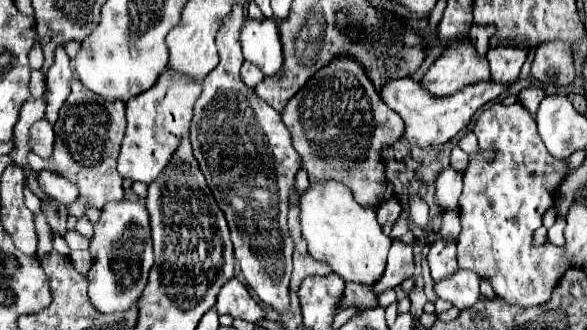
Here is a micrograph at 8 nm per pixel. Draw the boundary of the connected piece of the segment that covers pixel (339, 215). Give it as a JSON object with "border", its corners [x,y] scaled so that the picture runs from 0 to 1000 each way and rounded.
{"border":[[[552,552],[535,558],[511,594],[511,630],[514,715],[525,733],[532,782],[555,794],[589,855],[637,867],[651,842],[668,721],[651,703],[634,624],[613,624],[586,558]]]}

